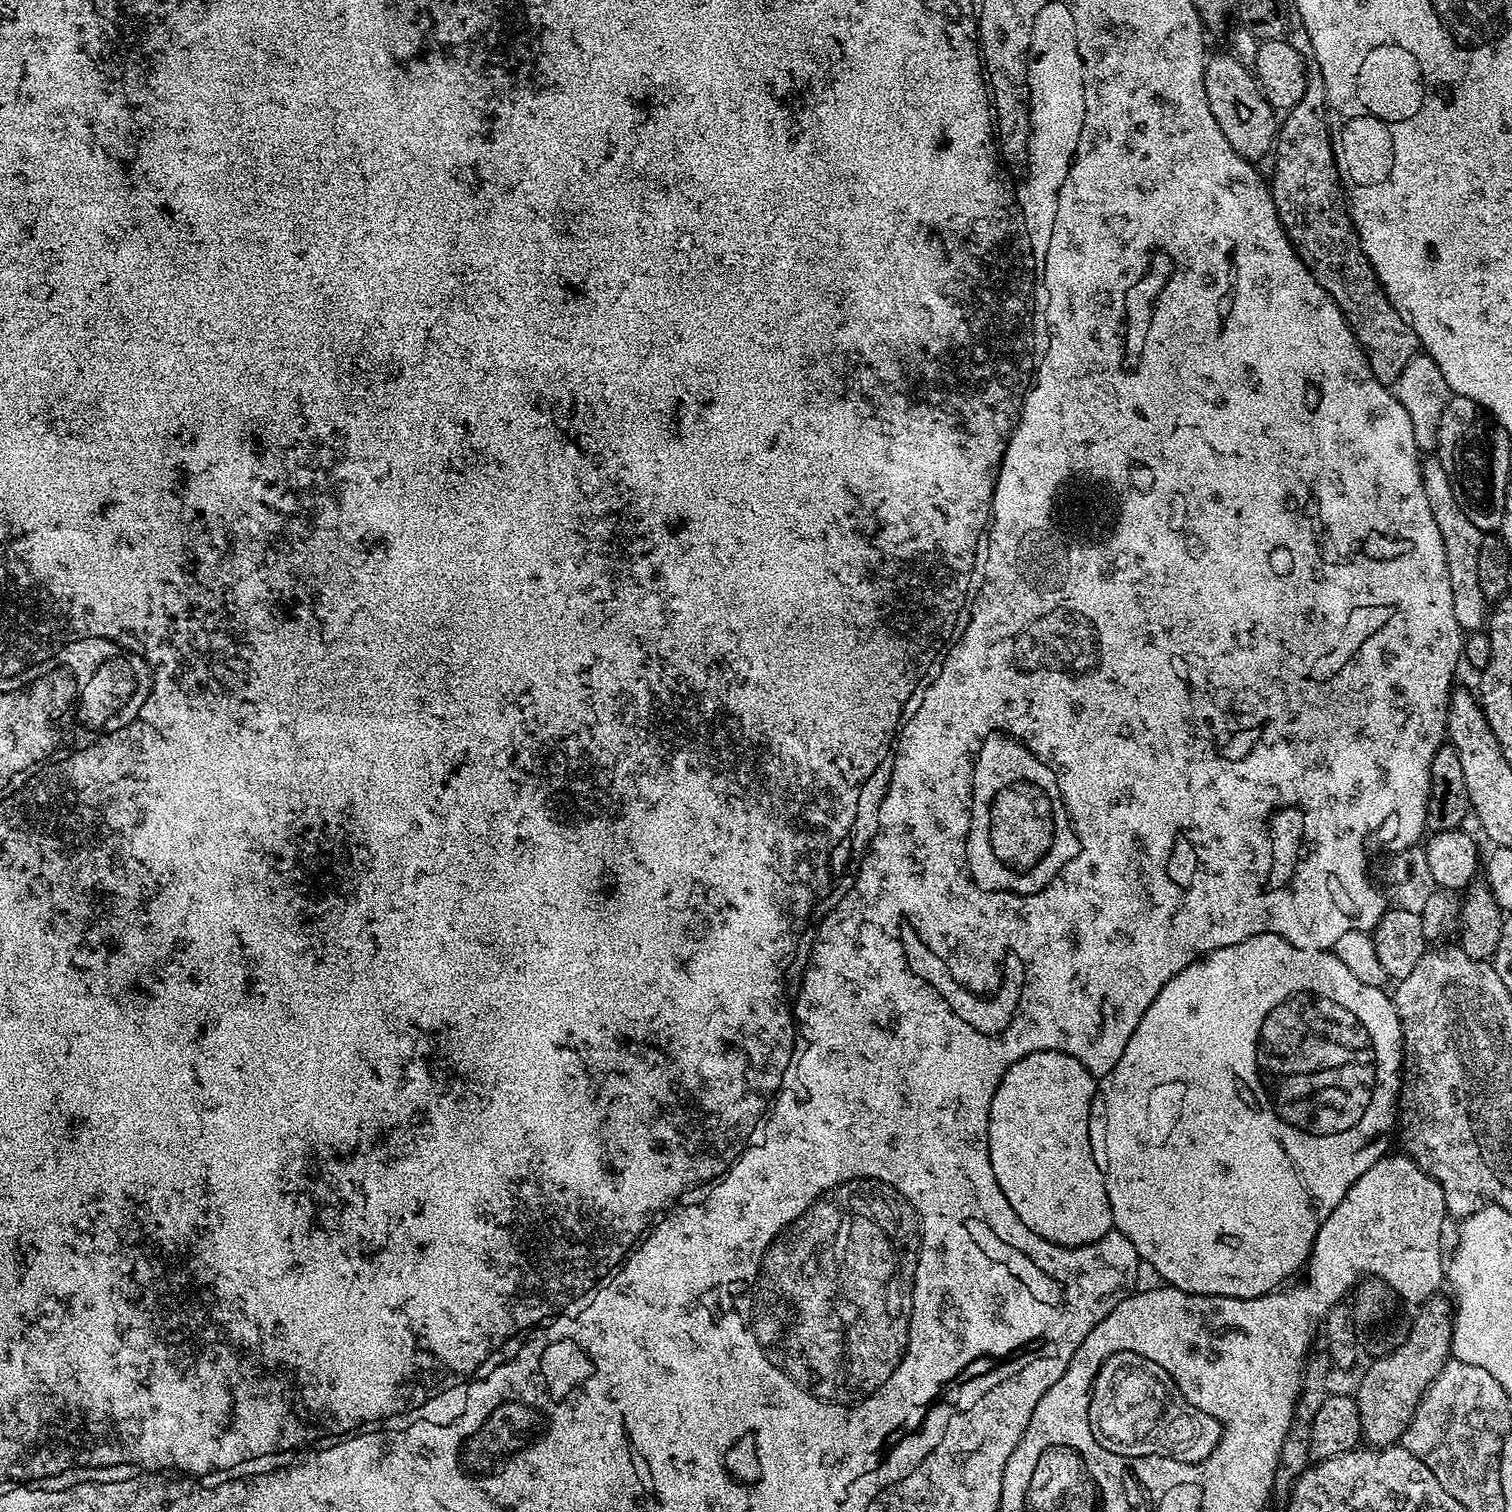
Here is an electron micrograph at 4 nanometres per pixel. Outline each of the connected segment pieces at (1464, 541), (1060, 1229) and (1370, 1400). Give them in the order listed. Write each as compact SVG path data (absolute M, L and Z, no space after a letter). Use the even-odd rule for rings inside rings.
M1431 459L1423 461L1420 473L1426 490L1426 502L1430 502L1430 514L1434 514L1434 522L1438 522L1438 534L1442 534L1442 546L1446 546L1446 570L1450 570L1450 590L1454 594L1454 618L1458 618L1458 626L1463 628L1465 633L1479 632L1485 627L1490 607L1489 601L1485 600L1482 589L1478 586L1477 573L1478 550L1482 547L1485 533L1480 532L1478 526L1470 522L1470 518L1466 518L1462 506L1458 506L1458 498L1454 498L1454 490L1446 470L1440 465L1439 459Z
M1054 1050L1031 1052L1022 1057L1018 1062L1014 1062L1014 1066L1010 1066L1006 1070L1006 1074L990 1102L990 1110L988 1111L988 1153L990 1154L990 1166L994 1170L994 1178L1006 1198L1011 1215L1019 1223L1024 1224L1030 1230L1034 1230L1034 1234L1038 1234L1050 1242L1061 1244L1067 1248L1077 1248L1083 1244L1094 1242L1098 1238L1105 1236L1107 1232L1113 1231L1114 1228L1110 1202L1106 1194L1106 1182L1098 1162L1094 1162L1092 1143L1088 1137L1088 1119L1092 1109L1092 1099L1096 1097L1097 1087L1097 1077L1092 1076L1088 1067L1078 1058L1074 1058L1065 1052L1055 1052Z
M1437 1294L1419 1305L1415 1312L1410 1320L1406 1342L1390 1354L1375 1357L1354 1391L1361 1437L1376 1448L1395 1445L1403 1437L1422 1394L1430 1382L1438 1378L1438 1370L1442 1370L1452 1356L1453 1301L1447 1295Z

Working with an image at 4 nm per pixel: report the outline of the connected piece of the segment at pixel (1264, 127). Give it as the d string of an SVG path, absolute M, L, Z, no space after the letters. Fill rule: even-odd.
M1231 54L1216 56L1204 65L1206 82L1206 102L1210 102L1210 114L1218 122L1226 142L1243 160L1260 162L1264 155L1273 151L1278 131L1277 113L1268 105L1268 100L1260 93L1260 85L1247 65Z

